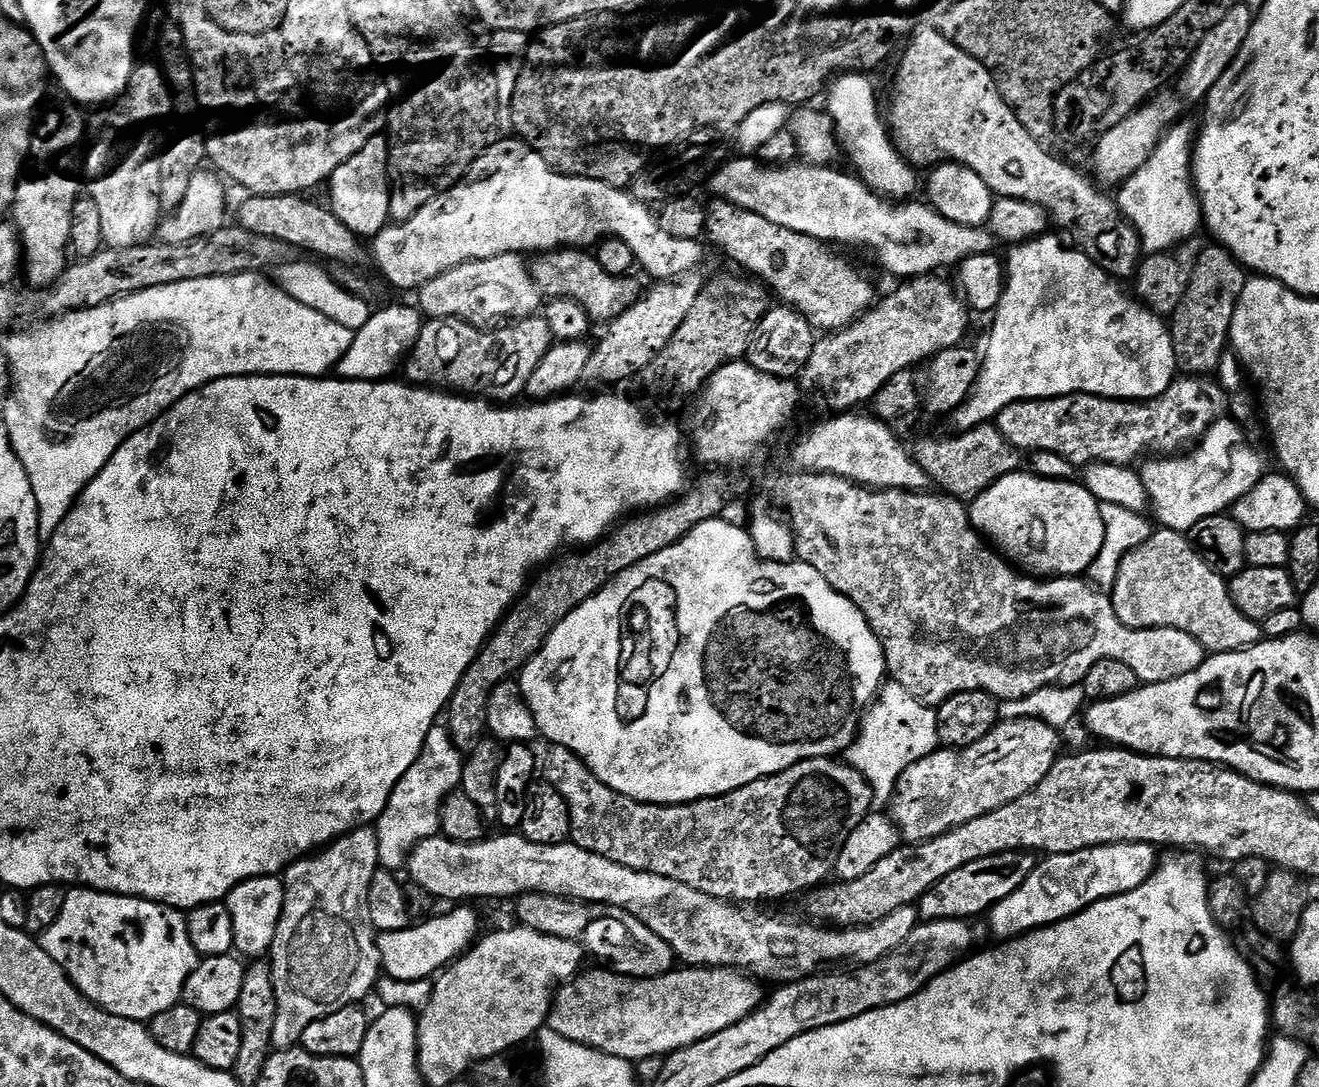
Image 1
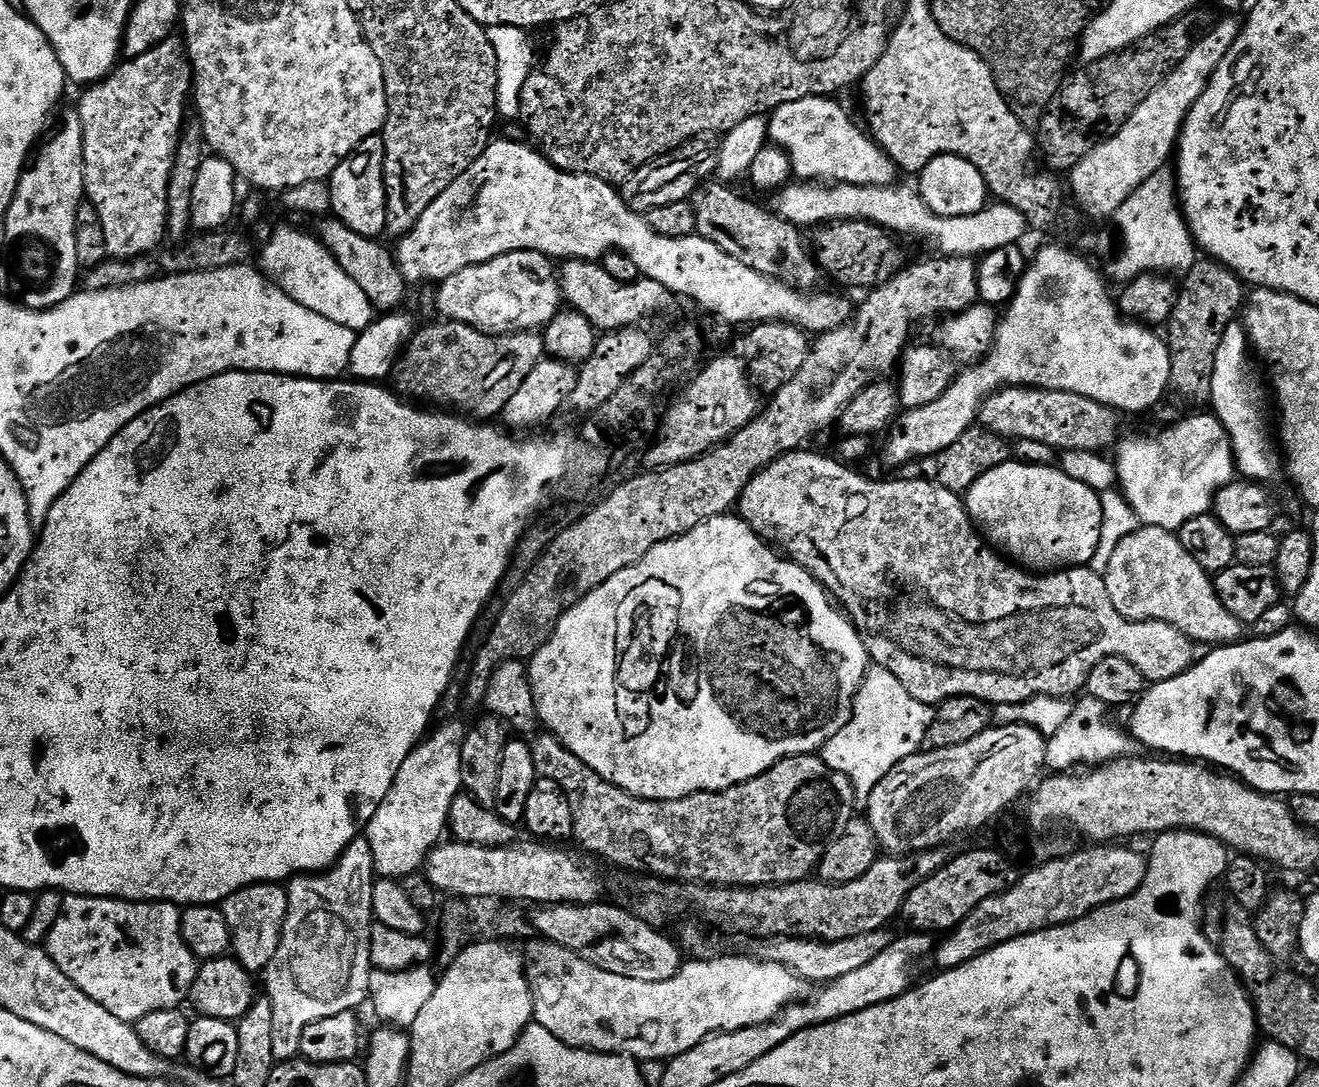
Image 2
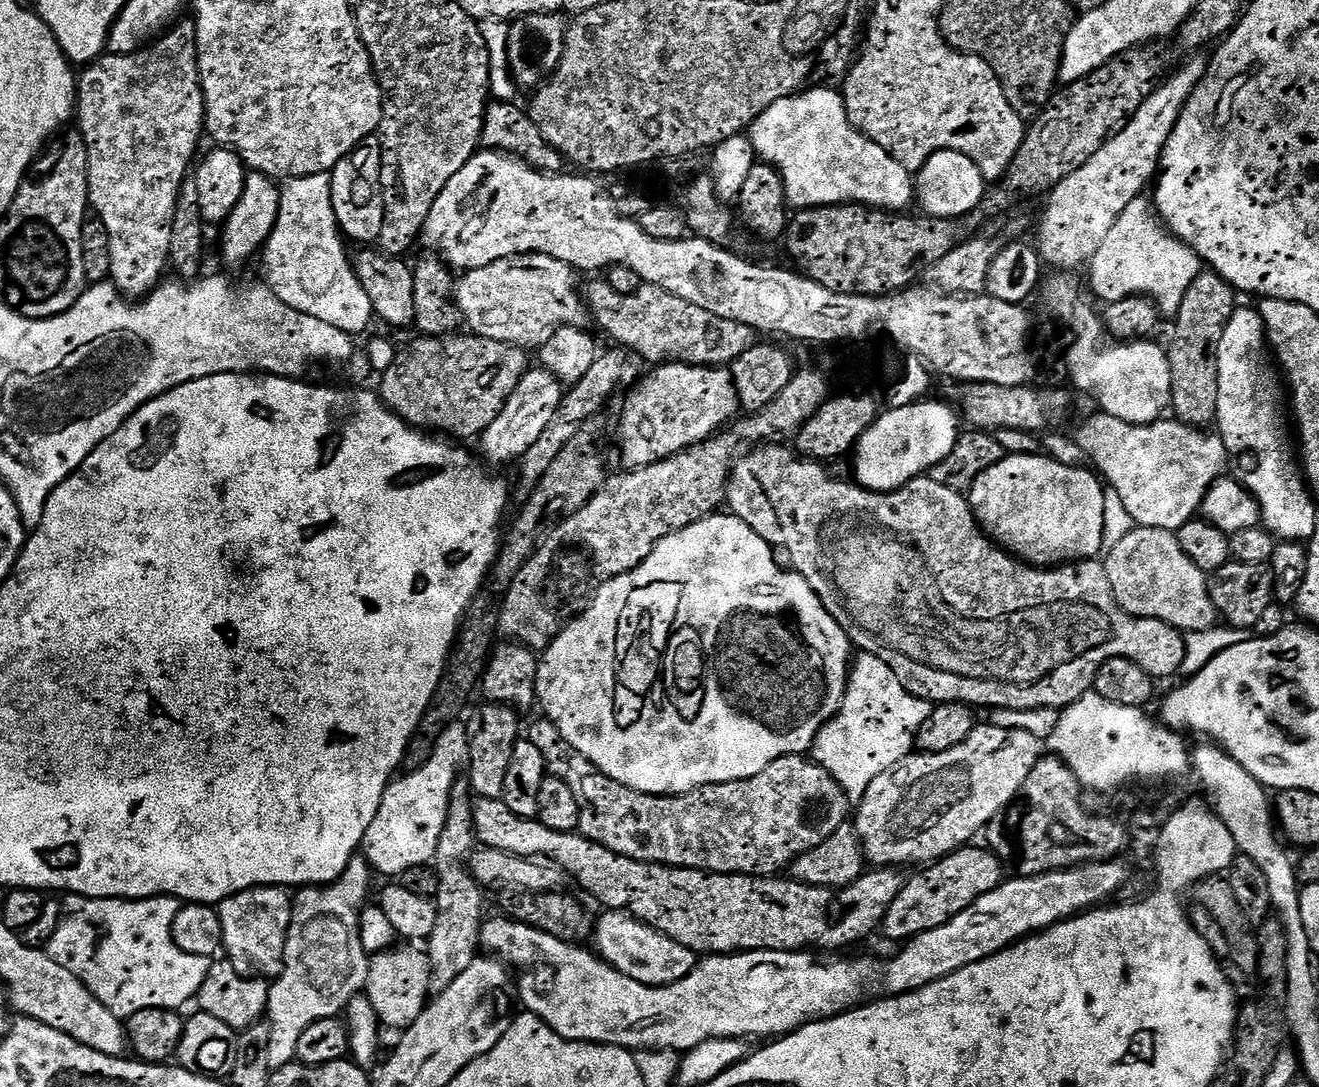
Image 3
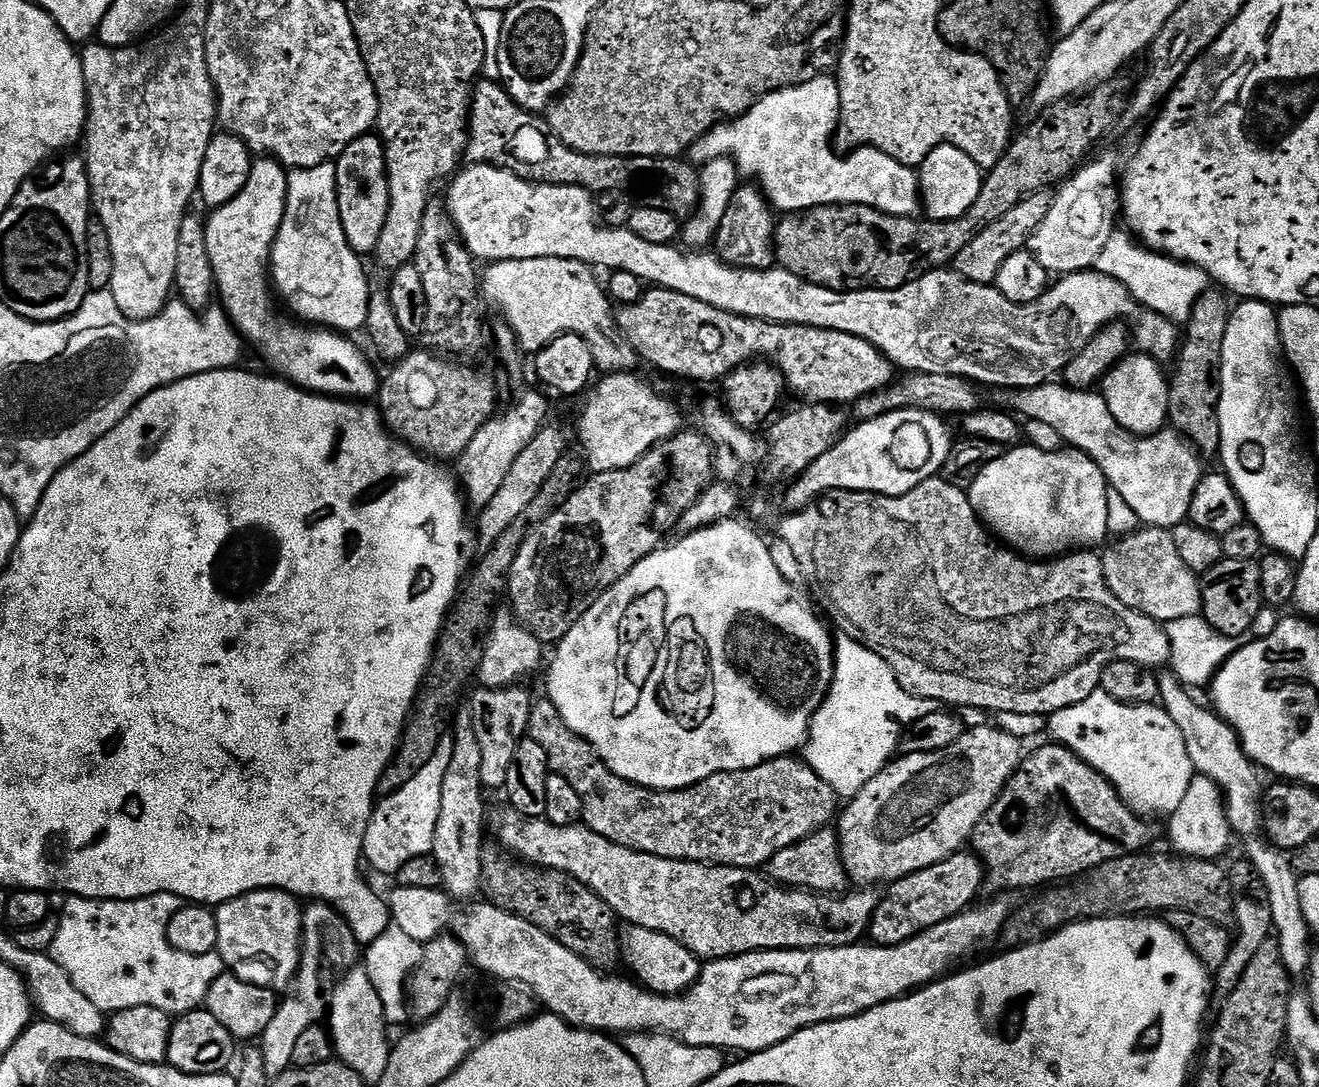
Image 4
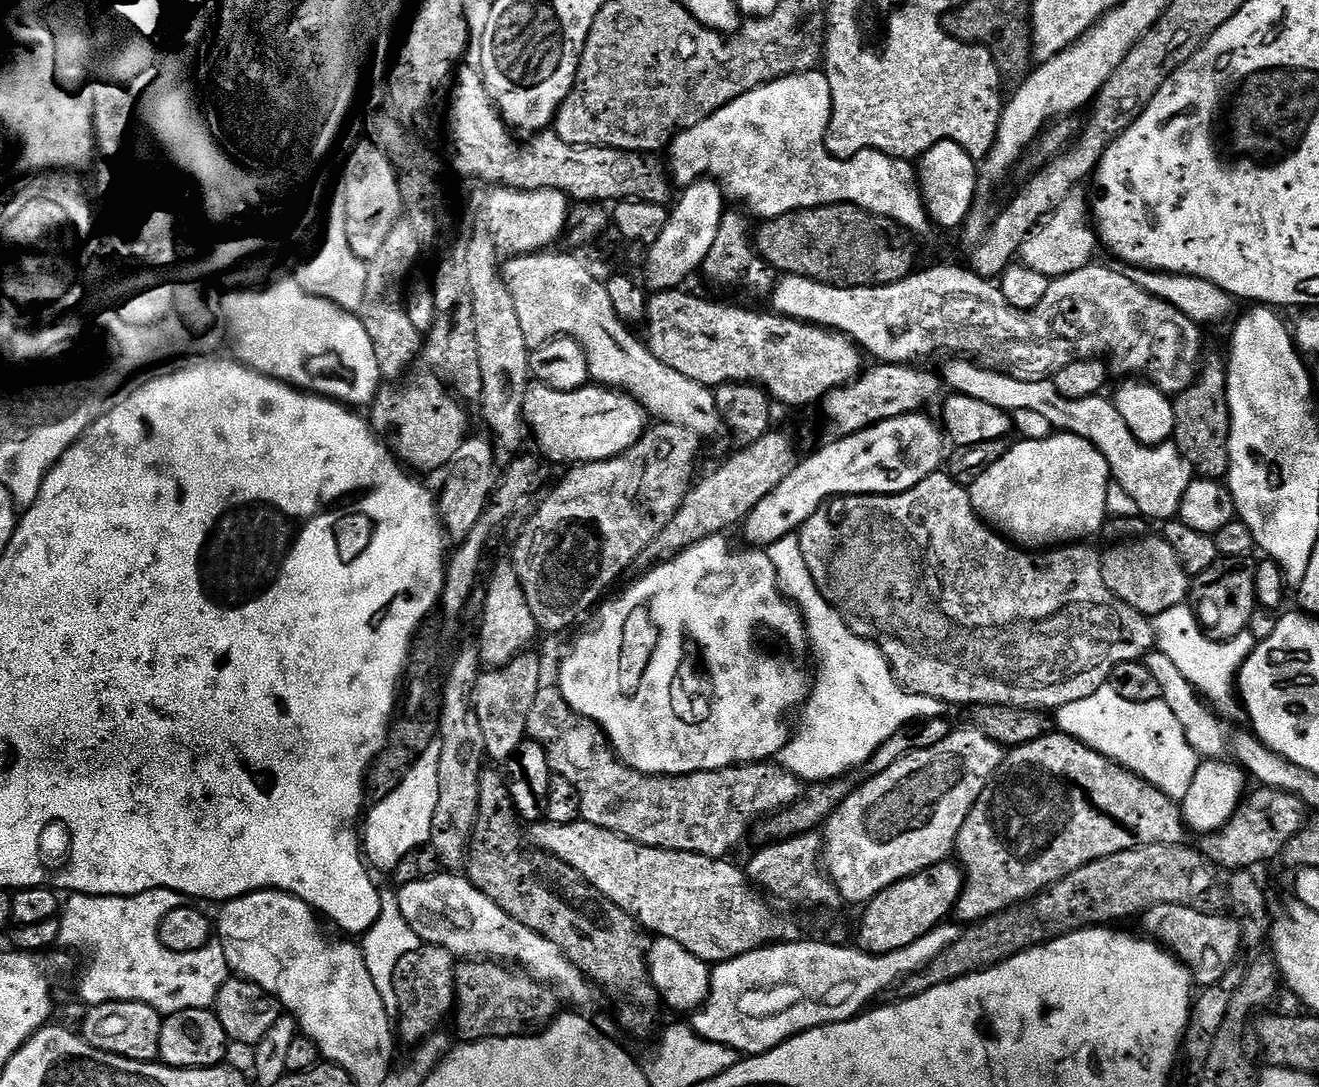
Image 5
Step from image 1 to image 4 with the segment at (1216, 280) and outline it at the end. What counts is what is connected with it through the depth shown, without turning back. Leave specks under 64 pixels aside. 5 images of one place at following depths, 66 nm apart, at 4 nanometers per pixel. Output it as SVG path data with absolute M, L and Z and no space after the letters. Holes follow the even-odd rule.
M1220 290L1203 292L1182 332L1182 343L1175 357L1176 373L1171 373L1168 385L1168 418L1171 427L1191 442L1201 454L1220 451L1220 363L1222 342L1230 315L1229 297Z

